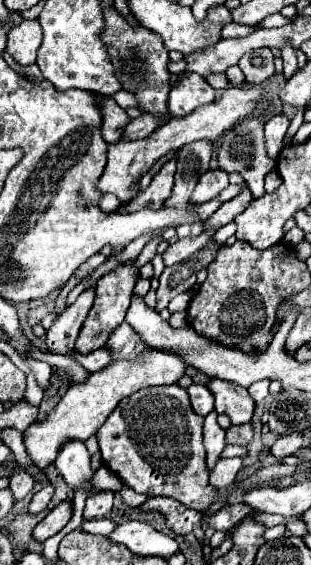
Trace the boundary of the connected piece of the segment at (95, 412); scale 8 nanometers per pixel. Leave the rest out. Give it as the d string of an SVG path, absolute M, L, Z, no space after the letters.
M146 347L134 361L114 361L112 365L92 373L84 383L72 383L66 395L62 397L62 401L56 405L56 409L42 423L36 421L24 433L26 437L24 445L32 463L44 471L44 467L54 463L56 453L64 441L68 439L86 441L104 425L108 415L118 407L118 403L124 397L130 397L132 393L152 385L178 383L178 379L186 373L186 369L188 369L188 363L174 351Z

